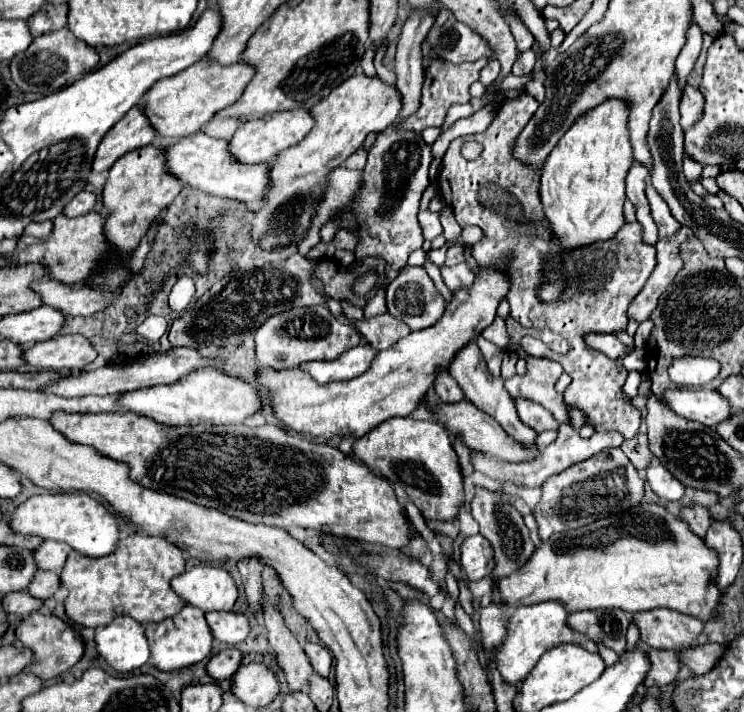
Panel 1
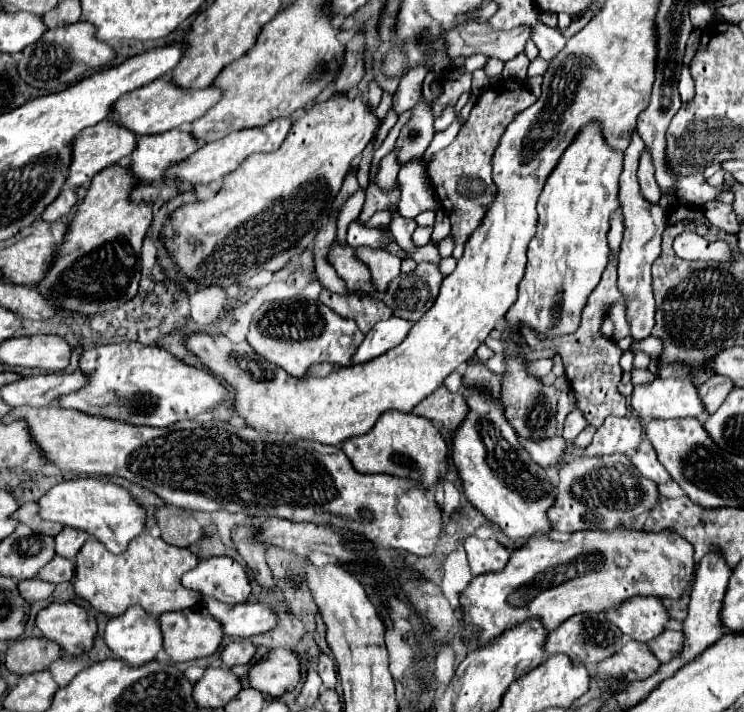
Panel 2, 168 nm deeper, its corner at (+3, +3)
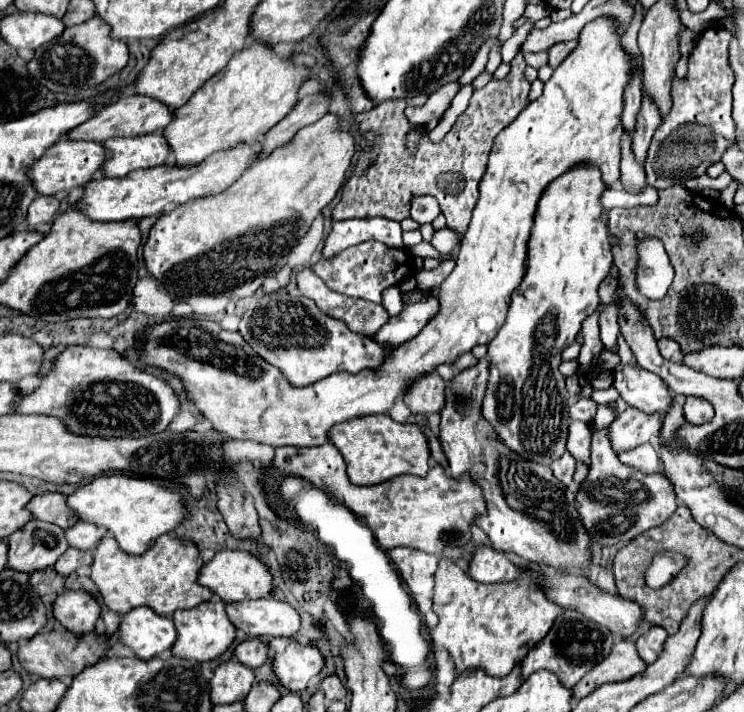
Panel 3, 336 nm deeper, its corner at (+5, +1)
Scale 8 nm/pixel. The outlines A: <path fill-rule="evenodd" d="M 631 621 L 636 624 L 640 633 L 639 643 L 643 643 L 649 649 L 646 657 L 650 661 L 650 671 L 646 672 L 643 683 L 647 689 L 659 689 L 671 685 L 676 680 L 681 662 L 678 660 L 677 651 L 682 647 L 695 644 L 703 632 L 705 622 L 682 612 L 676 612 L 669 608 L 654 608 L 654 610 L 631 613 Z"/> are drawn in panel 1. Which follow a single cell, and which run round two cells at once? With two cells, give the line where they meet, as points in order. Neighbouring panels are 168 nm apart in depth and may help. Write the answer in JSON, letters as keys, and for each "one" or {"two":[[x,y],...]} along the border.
{"A":{"two":[[649,649],[654,647],[662,650],[676,651]]}}

